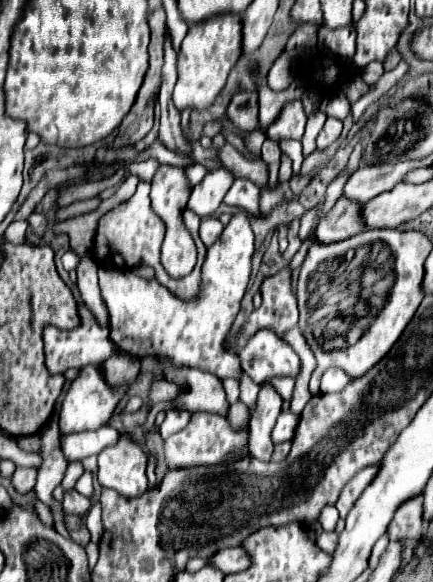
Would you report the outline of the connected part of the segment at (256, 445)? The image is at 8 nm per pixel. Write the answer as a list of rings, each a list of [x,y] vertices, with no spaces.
[[[262,385],[258,393],[258,407],[256,413],[250,419],[250,455],[258,461],[270,461],[274,443],[270,439],[270,433],[276,425],[276,417],[280,415],[282,399],[280,395],[270,387]]]

